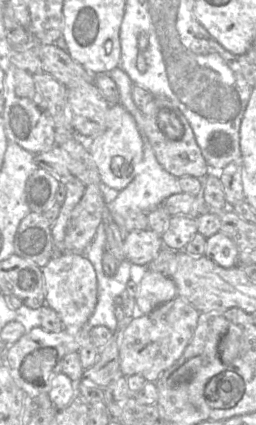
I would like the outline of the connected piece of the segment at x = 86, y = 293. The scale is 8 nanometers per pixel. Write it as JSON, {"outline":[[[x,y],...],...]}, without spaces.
{"outline":[[[84,254],[54,255],[41,268],[45,283],[45,304],[56,312],[66,330],[80,330],[88,323],[97,304],[97,279],[94,267]]]}

